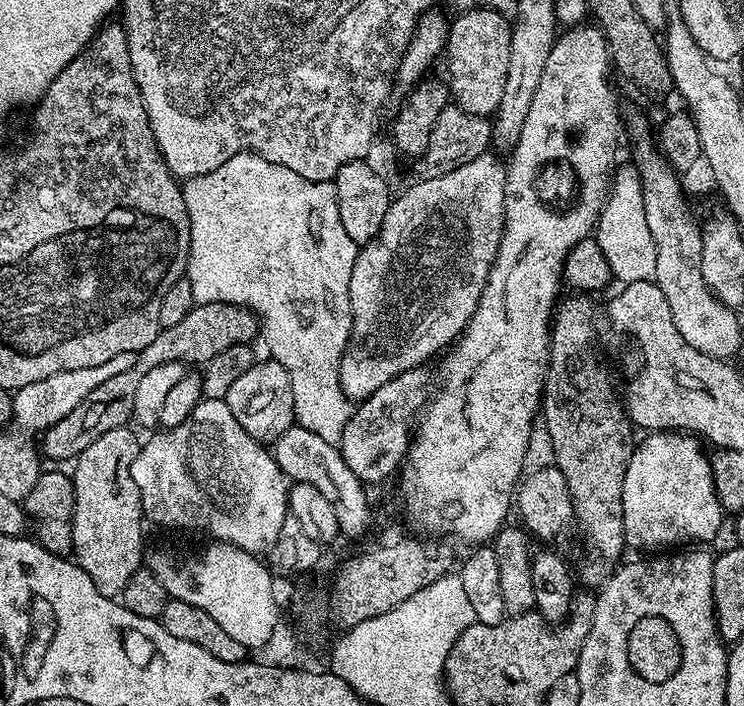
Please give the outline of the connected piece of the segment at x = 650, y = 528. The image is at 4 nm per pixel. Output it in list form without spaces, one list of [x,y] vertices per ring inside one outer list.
[[[657,432],[649,433],[644,439],[646,439],[641,445],[640,443],[633,449],[630,462],[627,464],[626,477],[623,479],[622,488],[622,508],[623,508],[623,530],[625,543],[632,549],[632,547],[638,550],[664,550],[666,546],[672,546],[674,544],[680,544],[676,546],[682,546],[684,542],[710,542],[713,537],[716,536],[718,530],[724,523],[724,511],[720,505],[720,500],[717,498],[716,487],[713,484],[712,463],[708,454],[704,454],[700,444],[701,441],[693,435],[681,432]]]

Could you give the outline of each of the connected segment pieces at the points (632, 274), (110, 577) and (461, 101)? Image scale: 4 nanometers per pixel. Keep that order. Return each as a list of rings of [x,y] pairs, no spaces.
[[[631,162],[621,163],[615,169],[610,187],[594,229],[594,238],[606,254],[613,277],[621,285],[652,280],[656,275],[656,251],[654,238],[650,238],[650,226],[646,226],[646,206],[642,206],[642,182]]]
[[[125,426],[118,430],[106,430],[102,438],[96,439],[93,444],[86,446],[86,450],[82,450],[82,454],[74,461],[76,469],[71,469],[70,472],[74,486],[72,551],[75,563],[79,564],[80,569],[86,574],[90,574],[94,586],[101,594],[113,598],[121,595],[127,582],[130,581],[130,576],[142,568],[142,561],[146,556],[146,551],[144,552],[145,521],[142,519],[140,510],[140,495],[138,486],[134,486],[134,478],[130,474],[130,466],[134,466],[134,458],[138,458],[142,440],[130,429],[131,427]]]
[[[472,8],[468,12],[459,13],[448,26],[448,43],[446,45],[446,60],[448,56],[448,76],[446,75],[446,83],[448,91],[454,104],[463,111],[469,112],[471,115],[480,117],[491,117],[498,110],[498,102],[502,102],[502,90],[506,87],[506,70],[510,63],[510,38],[512,37],[512,25],[509,17],[504,16],[500,12],[495,12],[492,8]]]

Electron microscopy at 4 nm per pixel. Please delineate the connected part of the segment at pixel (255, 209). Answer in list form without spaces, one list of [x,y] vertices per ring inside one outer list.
[[[239,152],[234,154],[234,158],[230,158],[226,162],[222,162],[222,166],[218,166],[218,170],[210,170],[210,174],[202,174],[195,176],[192,180],[185,180],[182,184],[184,190],[184,201],[186,202],[186,210],[190,218],[190,250],[188,251],[188,266],[186,275],[190,286],[194,286],[194,298],[197,304],[209,304],[210,302],[226,302],[227,304],[236,304],[239,308],[249,308],[255,312],[257,320],[260,321],[260,331],[262,333],[262,341],[268,347],[267,355],[271,359],[276,360],[286,370],[286,374],[290,378],[290,387],[293,391],[293,414],[295,416],[295,423],[306,430],[314,430],[314,434],[318,434],[318,438],[326,438],[326,442],[334,445],[339,445],[342,438],[343,427],[346,422],[350,421],[354,411],[353,401],[345,396],[342,386],[340,385],[340,359],[348,345],[350,338],[350,330],[352,329],[352,311],[350,310],[350,273],[354,270],[354,262],[356,261],[356,254],[358,245],[352,241],[350,234],[346,234],[345,228],[342,227],[342,218],[338,218],[338,198],[336,197],[336,186],[332,180],[307,180],[302,178],[302,174],[294,174],[294,170],[286,170],[286,166],[278,166],[274,162],[270,162],[266,158],[262,158],[258,152]]]

